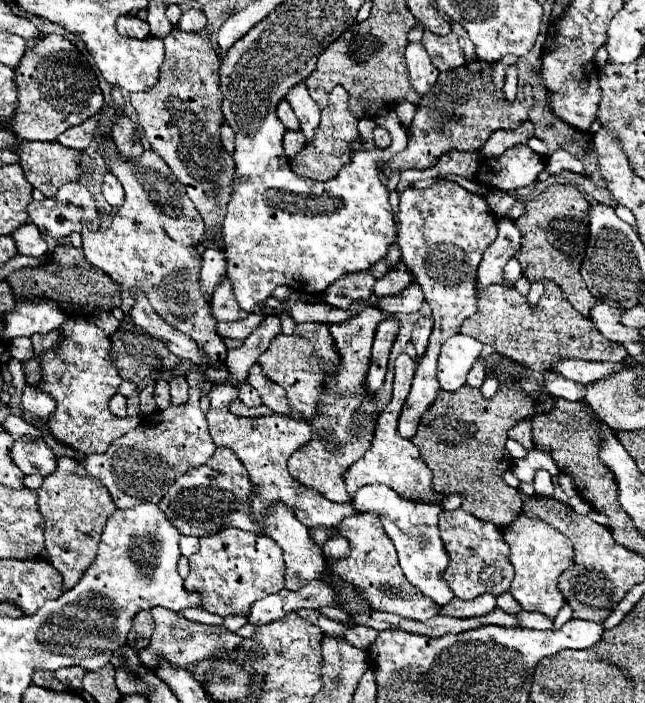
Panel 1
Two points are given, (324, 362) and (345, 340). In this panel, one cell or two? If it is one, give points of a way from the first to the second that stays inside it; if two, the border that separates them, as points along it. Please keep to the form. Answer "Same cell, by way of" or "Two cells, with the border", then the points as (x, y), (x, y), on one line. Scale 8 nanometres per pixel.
Two cells, with the border (309, 421), (315, 419), (315, 415), (318, 414), (319, 397), (325, 391), (326, 380), (334, 377), (338, 371), (339, 352), (336, 352), (328, 325)

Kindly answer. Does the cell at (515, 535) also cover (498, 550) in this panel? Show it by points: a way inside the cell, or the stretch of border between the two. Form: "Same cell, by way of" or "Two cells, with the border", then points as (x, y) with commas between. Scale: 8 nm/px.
Two cells, with the border (503, 529), (504, 540), (508, 543), (508, 546), (510, 547), (510, 562), (512, 563), (515, 572), (514, 579), (512, 580), (509, 591)

